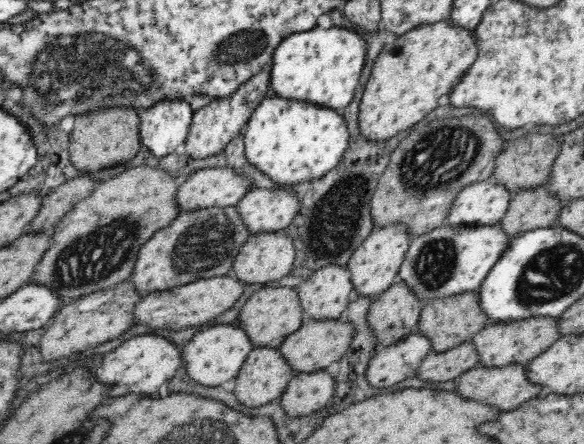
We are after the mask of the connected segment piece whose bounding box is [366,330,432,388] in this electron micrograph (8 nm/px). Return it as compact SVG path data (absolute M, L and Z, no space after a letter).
M413 330L399 341L376 350L366 369L367 381L376 388L392 386L407 376L416 374L430 350L430 339Z

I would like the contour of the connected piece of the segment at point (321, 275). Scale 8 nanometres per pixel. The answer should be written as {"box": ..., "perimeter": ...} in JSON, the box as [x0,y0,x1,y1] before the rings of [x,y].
{"box":[296,263,355,318],"perimeter":[[[329,263],[318,268],[296,289],[309,318],[339,318],[355,295],[347,266]]]}

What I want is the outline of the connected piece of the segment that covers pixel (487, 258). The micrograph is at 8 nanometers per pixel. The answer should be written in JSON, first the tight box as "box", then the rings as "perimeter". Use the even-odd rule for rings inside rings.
{"box":[398,223,512,300],"perimeter":[[[501,223],[490,226],[452,226],[444,224],[430,232],[413,236],[400,267],[398,278],[413,288],[421,300],[454,296],[480,288],[486,275],[509,247],[512,235],[506,234]]]}

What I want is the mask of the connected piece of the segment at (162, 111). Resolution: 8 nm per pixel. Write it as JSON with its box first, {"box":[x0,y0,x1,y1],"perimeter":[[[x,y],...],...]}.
{"box":[137,99,194,158],"perimeter":[[[163,99],[150,106],[150,108],[140,108],[137,110],[141,144],[158,158],[181,150],[185,144],[193,119],[194,110],[191,108],[192,104],[193,102],[189,99]]]}

